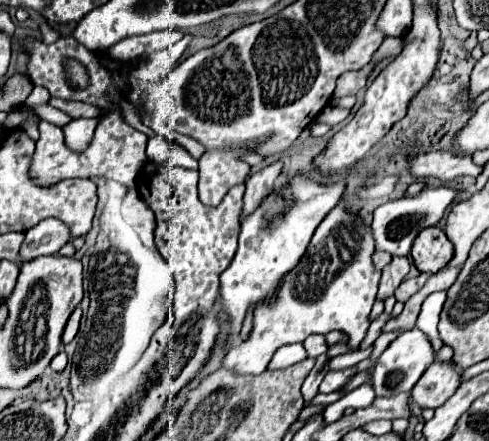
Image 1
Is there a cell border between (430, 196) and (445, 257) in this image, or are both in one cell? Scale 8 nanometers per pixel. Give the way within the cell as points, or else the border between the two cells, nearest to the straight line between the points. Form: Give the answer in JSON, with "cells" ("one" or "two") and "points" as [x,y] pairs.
{"cells":"two","points":[[409,257],[413,243],[417,238],[417,235],[419,235],[419,233],[423,231],[423,229],[428,229],[429,227],[438,227]]}

